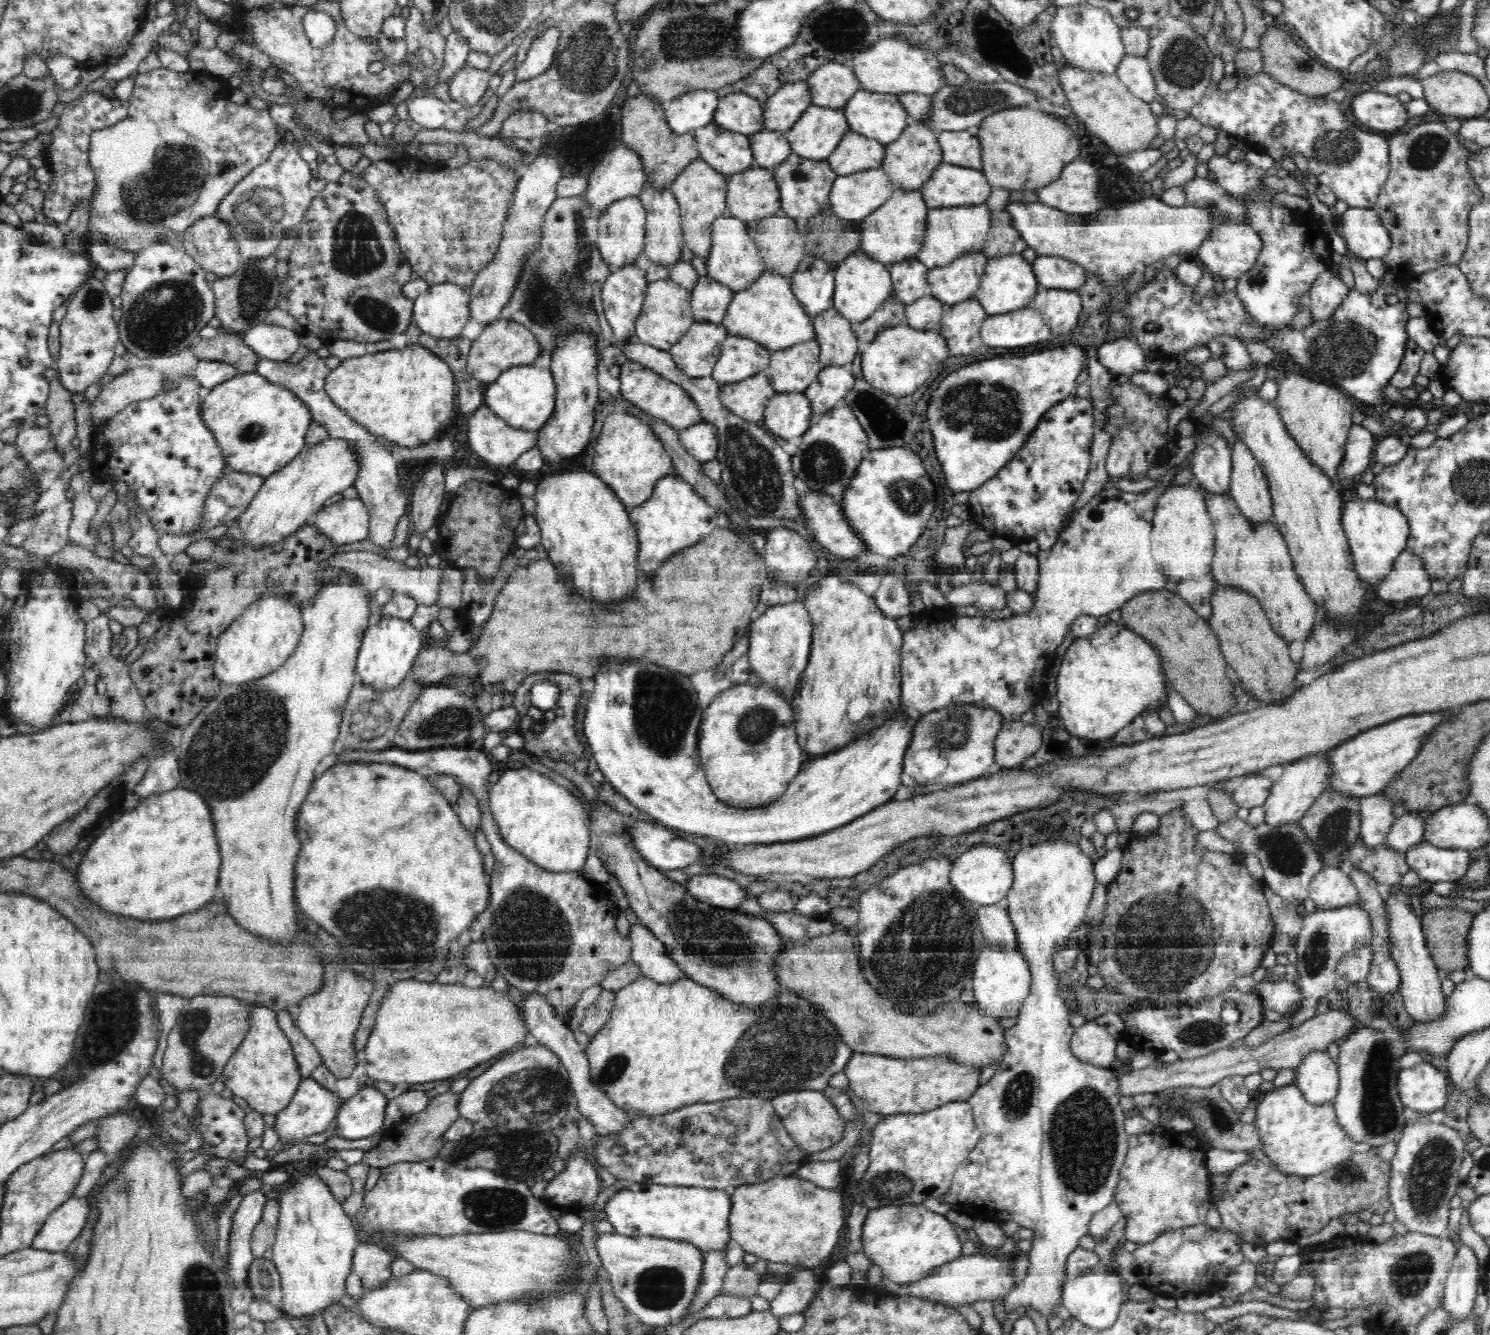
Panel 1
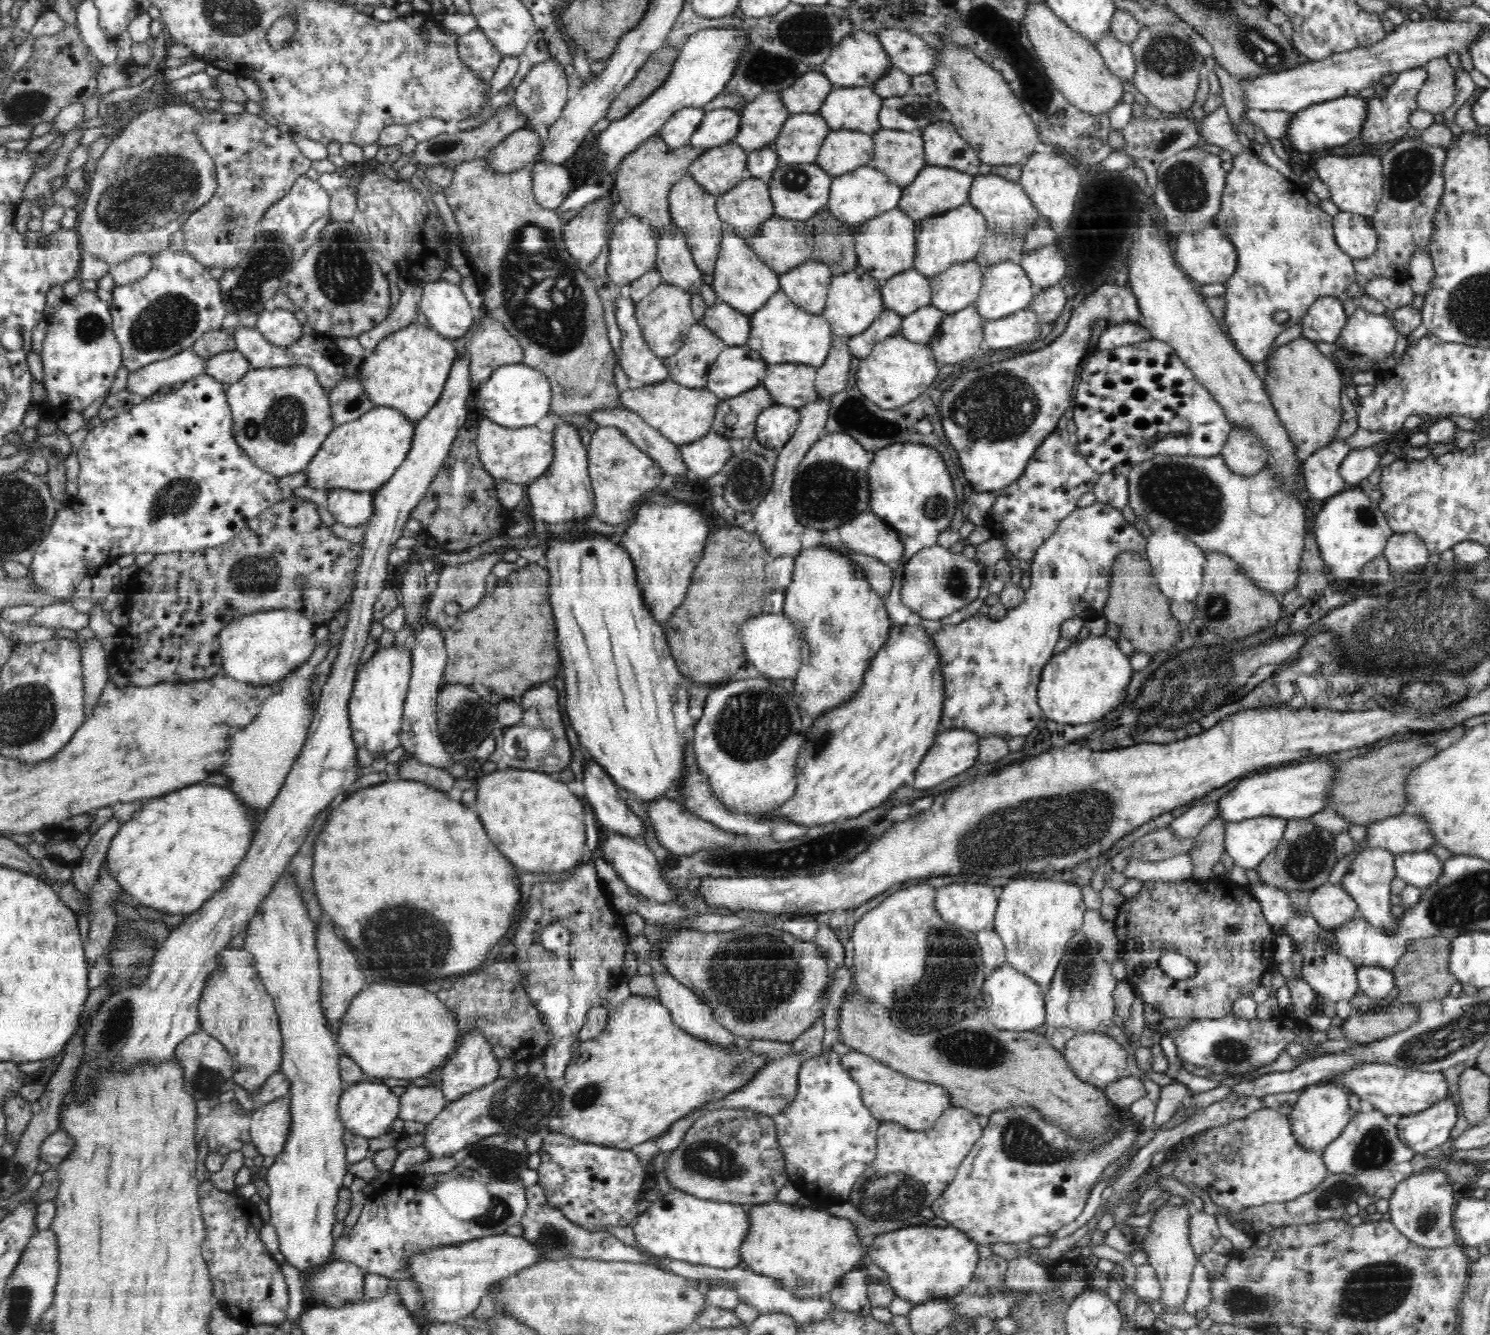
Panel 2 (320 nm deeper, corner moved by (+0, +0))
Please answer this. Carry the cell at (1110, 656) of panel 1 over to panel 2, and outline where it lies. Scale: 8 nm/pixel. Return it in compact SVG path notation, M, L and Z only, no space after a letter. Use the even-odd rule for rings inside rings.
M1105 634L1089 635L1064 651L1053 654L1051 660L1044 665L1037 690L1037 702L1042 710L1042 716L1054 722L1062 722L1062 724L1064 722L1084 724L1084 722L1094 722L1102 718L1106 712L1118 706L1120 700L1124 700L1124 692L1130 682L1132 670L1131 659L1119 649L1116 641Z

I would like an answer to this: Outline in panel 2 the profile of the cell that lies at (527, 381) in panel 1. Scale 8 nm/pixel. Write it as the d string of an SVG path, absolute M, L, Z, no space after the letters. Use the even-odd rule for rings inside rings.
M523 362L504 365L492 372L491 377L477 385L477 407L485 418L507 428L536 426L551 411L552 391L543 372Z

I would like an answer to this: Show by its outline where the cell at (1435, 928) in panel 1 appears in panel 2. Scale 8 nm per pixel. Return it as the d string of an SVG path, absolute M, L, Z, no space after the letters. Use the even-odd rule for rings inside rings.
M1443 935L1432 938L1418 938L1408 946L1406 954L1391 968L1395 978L1395 986L1405 989L1416 1003L1424 1000L1440 1000L1449 995L1451 986L1456 984L1456 977L1449 970L1449 954L1452 939Z

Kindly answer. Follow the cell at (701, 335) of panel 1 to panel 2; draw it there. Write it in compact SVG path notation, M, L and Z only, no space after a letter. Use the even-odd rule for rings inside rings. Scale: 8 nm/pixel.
M692 326L680 350L662 360L669 372L668 379L688 388L706 387L709 366L726 348L721 338L706 326Z

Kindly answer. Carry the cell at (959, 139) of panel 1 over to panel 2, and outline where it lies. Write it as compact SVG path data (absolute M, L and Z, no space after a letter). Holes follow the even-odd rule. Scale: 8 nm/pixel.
M950 121L935 122L920 131L928 165L953 168L974 177L978 175L982 164L978 153L960 136Z

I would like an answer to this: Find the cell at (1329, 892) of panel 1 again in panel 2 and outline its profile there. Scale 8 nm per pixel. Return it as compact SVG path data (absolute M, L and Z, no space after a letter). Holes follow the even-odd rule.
M1325 883L1311 891L1308 913L1326 930L1342 926L1356 914L1356 900L1348 895L1341 884Z

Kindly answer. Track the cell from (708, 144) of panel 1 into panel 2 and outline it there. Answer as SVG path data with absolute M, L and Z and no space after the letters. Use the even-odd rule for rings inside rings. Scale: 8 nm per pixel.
M724 143L724 146L709 148L688 167L687 175L694 178L708 194L723 195L733 186L746 179L750 172L747 170L748 151L736 143Z

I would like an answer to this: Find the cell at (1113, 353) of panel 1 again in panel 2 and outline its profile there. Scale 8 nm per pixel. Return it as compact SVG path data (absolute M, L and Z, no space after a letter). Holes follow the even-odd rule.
M1138 323L1109 324L1108 328L1099 336L1098 349L1112 350L1118 346L1126 346L1152 338L1153 336L1148 332L1148 329L1143 328Z

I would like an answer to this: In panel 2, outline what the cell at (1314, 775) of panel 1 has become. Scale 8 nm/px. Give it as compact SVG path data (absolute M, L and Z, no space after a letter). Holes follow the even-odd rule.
M1277 816L1256 817L1228 823L1225 829L1226 854L1245 869L1255 869L1278 846L1288 824L1288 819Z

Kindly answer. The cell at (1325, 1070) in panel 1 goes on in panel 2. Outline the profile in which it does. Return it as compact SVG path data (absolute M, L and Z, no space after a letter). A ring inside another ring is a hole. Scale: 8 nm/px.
M1326 1080L1302 1088L1302 1094L1299 1094L1296 1106L1288 1116L1295 1141L1302 1143L1308 1150L1323 1151L1328 1143L1342 1134L1342 1130L1350 1122L1352 1112L1348 1105L1348 1098L1349 1094L1342 1086L1328 1083Z

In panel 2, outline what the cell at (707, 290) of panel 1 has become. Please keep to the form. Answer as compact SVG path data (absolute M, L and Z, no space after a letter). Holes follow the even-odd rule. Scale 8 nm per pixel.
M719 300L708 307L701 323L721 338L727 347L747 345L750 334L750 316L736 311Z

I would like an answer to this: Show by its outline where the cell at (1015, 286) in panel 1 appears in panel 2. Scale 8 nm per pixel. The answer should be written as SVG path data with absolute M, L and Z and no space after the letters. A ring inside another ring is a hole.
M1000 261L984 268L983 275L983 288L974 308L986 320L999 320L1027 309L1036 296L1019 263Z

